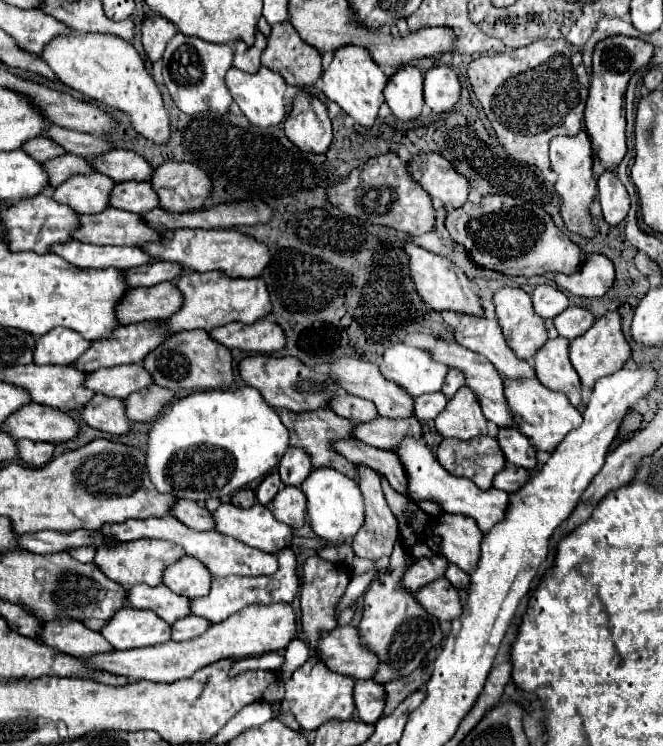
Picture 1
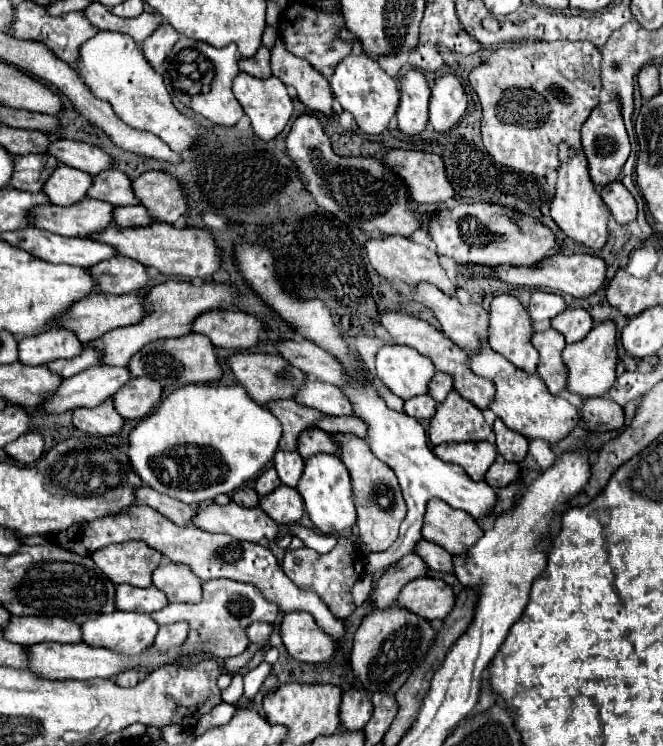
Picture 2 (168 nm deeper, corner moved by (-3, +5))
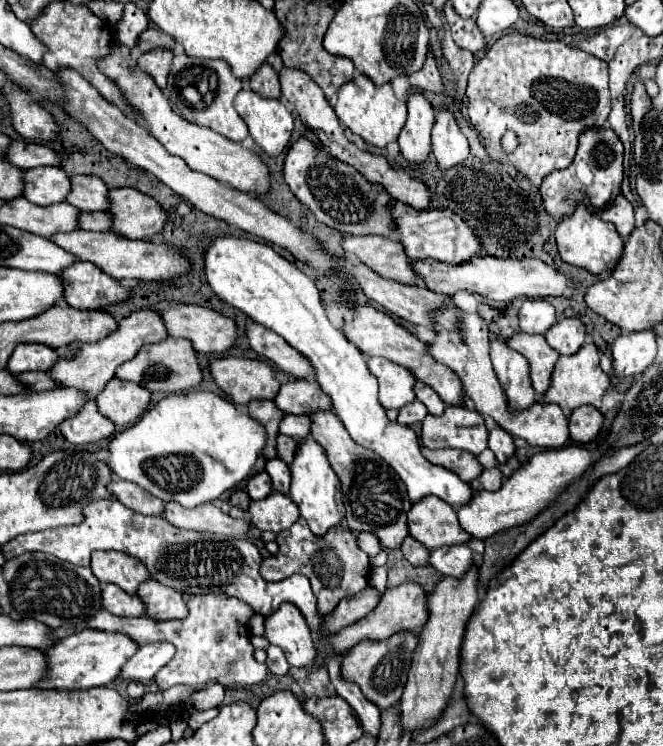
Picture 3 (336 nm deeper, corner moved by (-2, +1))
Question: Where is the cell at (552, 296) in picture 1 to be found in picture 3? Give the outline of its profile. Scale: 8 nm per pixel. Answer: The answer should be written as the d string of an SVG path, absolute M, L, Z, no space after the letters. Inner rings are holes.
M523 299L519 325L525 333L545 333L555 323L555 307L545 299Z

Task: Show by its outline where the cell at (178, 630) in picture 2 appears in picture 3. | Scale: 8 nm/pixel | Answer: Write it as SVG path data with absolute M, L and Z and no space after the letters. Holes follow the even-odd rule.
M155 641L155 643L145 643L139 647L139 651L127 661L123 667L123 679L125 681L149 681L155 677L155 673L171 661L175 655L175 647L167 641Z

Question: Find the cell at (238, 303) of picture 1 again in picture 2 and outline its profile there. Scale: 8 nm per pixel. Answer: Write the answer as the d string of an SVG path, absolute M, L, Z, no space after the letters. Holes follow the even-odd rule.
M166 281L166 283L150 289L150 293L144 297L144 311L148 315L144 315L142 321L138 321L136 325L114 329L110 333L106 333L104 337L86 343L84 347L96 345L96 349L100 349L100 353L104 353L104 357L100 359L100 363L104 363L104 365L126 367L128 359L134 353L138 353L146 343L152 343L156 339L188 335L192 321L200 313L220 307L222 303L234 303L234 297L236 297L236 289L230 285L208 285L208 283L192 285L192 283L182 283L182 281Z

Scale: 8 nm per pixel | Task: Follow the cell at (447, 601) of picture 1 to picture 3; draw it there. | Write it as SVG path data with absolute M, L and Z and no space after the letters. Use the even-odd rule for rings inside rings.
M403 583L399 587L387 589L381 597L381 603L375 607L375 611L371 615L367 615L363 621L357 621L355 625L331 635L327 647L321 647L321 645L317 647L319 649L317 663L325 663L325 653L327 651L331 653L331 649L333 649L337 653L347 653L353 645L357 645L363 639L379 641L379 639L387 639L387 637L391 637L391 633L397 633L397 631L403 631L403 629L419 633L423 629L423 625L427 623L427 613L429 613L427 601L429 601L427 593L423 591L423 587L419 583Z

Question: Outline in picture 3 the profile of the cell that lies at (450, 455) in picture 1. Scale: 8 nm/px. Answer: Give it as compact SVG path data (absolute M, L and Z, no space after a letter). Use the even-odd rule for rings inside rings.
M423 447L421 451L431 463L441 465L441 467L457 473L459 479L463 479L465 483L471 483L483 471L483 465L479 463L479 459L473 453L467 453L461 449L437 449L437 451L433 451L433 449Z

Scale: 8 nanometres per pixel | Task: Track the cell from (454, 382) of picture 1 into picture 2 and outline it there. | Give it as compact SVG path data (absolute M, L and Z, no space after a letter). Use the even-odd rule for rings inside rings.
M436 373L428 387L428 393L432 395L432 399L436 403L442 403L450 391L452 391L452 377L446 377L446 373Z

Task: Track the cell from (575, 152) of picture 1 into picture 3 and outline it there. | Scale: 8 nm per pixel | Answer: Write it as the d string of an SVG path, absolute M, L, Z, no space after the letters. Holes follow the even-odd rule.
M577 205L575 211L571 215L565 215L557 227L555 227L555 239L557 239L557 247L559 247L559 255L565 263L583 267L595 275L603 273L609 267L615 267L617 261L621 259L621 247L623 241L617 233L617 229L603 221L597 213L589 211L585 205Z

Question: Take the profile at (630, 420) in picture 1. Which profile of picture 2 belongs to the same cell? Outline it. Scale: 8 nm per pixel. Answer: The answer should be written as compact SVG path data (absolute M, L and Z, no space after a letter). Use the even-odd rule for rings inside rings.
M598 397L586 399L580 409L580 419L584 421L588 431L612 431L624 425L624 411L618 403Z

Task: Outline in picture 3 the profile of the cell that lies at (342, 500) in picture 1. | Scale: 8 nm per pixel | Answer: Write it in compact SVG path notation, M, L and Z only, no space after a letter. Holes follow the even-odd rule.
M307 437L301 441L295 461L289 467L291 467L291 477L293 477L289 497L297 503L301 517L309 523L311 531L317 537L323 537L331 527L341 525L341 521L345 519L345 505L341 501L343 497L341 483L329 465L327 453L313 441L313 437Z

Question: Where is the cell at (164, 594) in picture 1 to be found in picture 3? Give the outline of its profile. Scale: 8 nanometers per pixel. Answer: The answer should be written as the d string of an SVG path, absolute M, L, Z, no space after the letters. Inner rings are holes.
M115 585L103 587L103 609L119 617L141 617L145 613L145 603L139 595L129 595Z

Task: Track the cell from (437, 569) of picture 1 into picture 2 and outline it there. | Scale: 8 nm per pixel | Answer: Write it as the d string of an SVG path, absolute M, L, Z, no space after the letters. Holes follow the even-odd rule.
M416 553L406 555L404 559L400 559L396 565L392 565L388 571L380 575L380 579L372 589L372 595L368 597L368 607L374 607L374 609L390 607L398 599L400 589L408 581L424 575L426 569L428 569L426 563L420 557L416 557Z

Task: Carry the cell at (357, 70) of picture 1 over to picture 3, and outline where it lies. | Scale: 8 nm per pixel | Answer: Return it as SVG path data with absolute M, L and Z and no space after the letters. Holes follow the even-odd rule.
M359 73L345 85L341 85L337 93L337 103L335 103L335 113L339 121L349 127L353 133L361 135L365 143L373 143L375 147L385 147L391 141L397 141L401 127L405 125L407 119L407 105L405 101L399 101L391 89L389 83L377 87L367 75Z

